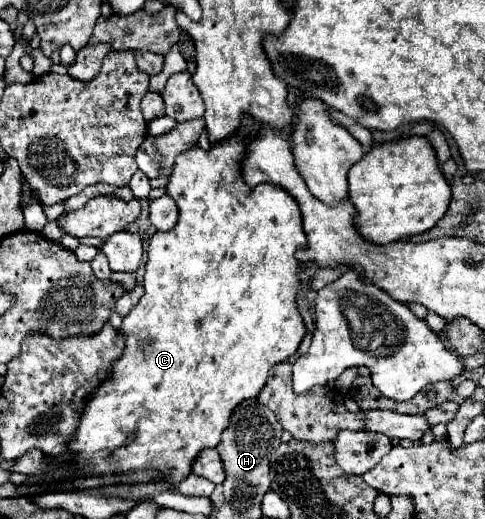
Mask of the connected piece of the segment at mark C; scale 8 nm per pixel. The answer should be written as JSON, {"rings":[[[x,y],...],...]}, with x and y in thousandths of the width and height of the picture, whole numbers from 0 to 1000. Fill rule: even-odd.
{"rings":[[[505,224],[505,231],[501,231],[501,247],[485,258],[485,262],[476,262],[472,270],[464,270],[464,274],[456,274],[456,277],[443,277],[443,281],[435,281],[435,289],[431,293],[423,293],[423,289],[414,289],[410,281],[398,281],[390,293],[377,293],[369,304],[365,304],[365,316],[361,316],[361,328],[357,328],[357,335],[348,339],[348,355],[344,355],[344,374],[361,385],[361,393],[365,393],[365,401],[369,401],[369,424],[365,424],[365,432],[361,432],[361,439],[357,443],[348,443],[348,447],[320,447],[315,455],[311,455],[311,466],[307,466],[307,501],[303,501],[303,516],[299,516],[299,543],[295,543],[295,555],[299,555],[299,570],[287,578],[287,586],[254,613],[254,628],[249,628],[249,647],[258,651],[258,674],[254,674],[254,686],[241,694],[241,697],[233,697],[233,709],[229,709],[229,721],[225,721],[225,732],[216,732],[216,736],[208,736],[208,748],[200,748],[196,755],[192,755],[192,763],[179,771],[179,778],[171,782],[171,794],[167,794],[167,813],[163,813],[163,821],[159,821],[159,832],[155,832],[155,848],[146,848],[142,852],[142,859],[138,859],[138,871],[130,875],[130,879],[118,879],[118,882],[101,882],[97,890],[101,890],[101,898],[109,902],[109,906],[118,906],[118,909],[101,909],[101,913],[85,913],[85,917],[76,917],[76,929],[47,929],[47,933],[76,933],[76,936],[93,936],[93,944],[89,948],[80,948],[80,952],[93,952],[93,948],[142,948],[142,944],[184,944],[184,940],[212,940],[212,936],[233,936],[233,933],[307,933],[307,929],[344,929],[344,933],[353,933],[353,936],[361,936],[361,933],[369,933],[373,925],[381,925],[381,917],[390,917],[394,913],[394,894],[398,894],[398,886],[410,879],[410,871],[414,867],[423,867],[423,863],[447,863],[447,855],[456,852],[456,836],[460,836],[460,829],[472,821],[472,813],[476,813],[476,798],[480,798],[480,786],[489,782],[489,778],[497,778],[501,771],[509,771],[509,767],[526,767],[538,751],[542,751],[542,744],[546,744],[546,736],[551,736],[551,724],[555,724],[555,713],[567,705],[567,701],[575,701],[575,697],[588,697],[596,686],[604,686],[608,678],[612,678],[612,671],[616,671],[616,663],[621,663],[621,655],[625,655],[625,647],[629,647],[629,624],[625,624],[625,613],[621,613],[621,605],[616,605],[616,597],[612,597],[612,586],[608,586],[608,570],[612,570],[612,563],[616,563],[616,543],[612,543],[612,532],[616,532],[616,524],[621,524],[621,509],[612,505],[612,497],[608,497],[608,486],[612,486],[612,478],[625,478],[629,470],[633,470],[633,459],[629,459],[629,451],[625,451],[625,432],[621,432],[621,408],[616,408],[616,401],[612,401],[612,389],[588,370],[588,366],[579,366],[579,362],[571,362],[571,358],[563,358],[563,355],[534,355],[526,366],[513,366],[513,358],[505,358],[505,351],[497,347],[497,301],[505,297],[505,285],[509,285],[509,274],[522,266],[522,258],[534,250],[534,243],[513,227],[513,224]]]}

